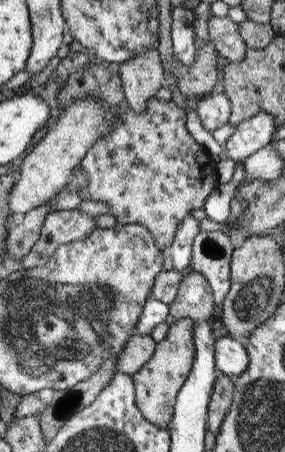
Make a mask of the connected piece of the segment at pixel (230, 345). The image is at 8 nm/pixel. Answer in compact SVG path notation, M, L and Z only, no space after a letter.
M230 336L216 340L216 368L222 376L238 378L242 372L246 372L248 364L250 360L246 348L242 348Z

